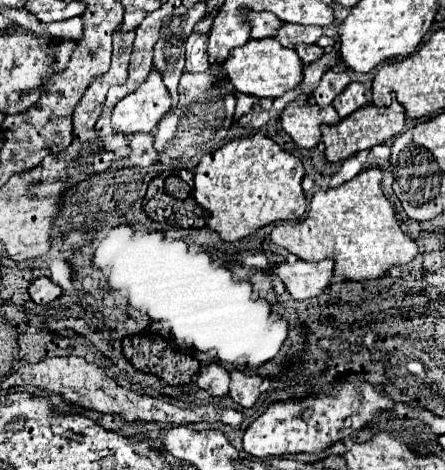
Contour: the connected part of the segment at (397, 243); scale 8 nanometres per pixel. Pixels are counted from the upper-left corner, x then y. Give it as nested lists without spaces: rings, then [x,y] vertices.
[[[365,169],[349,183],[317,191],[311,199],[307,219],[277,225],[271,231],[271,241],[303,261],[333,259],[333,273],[347,281],[371,281],[385,277],[391,267],[411,263],[419,251],[417,243],[401,231],[395,211],[379,185],[381,169]]]

